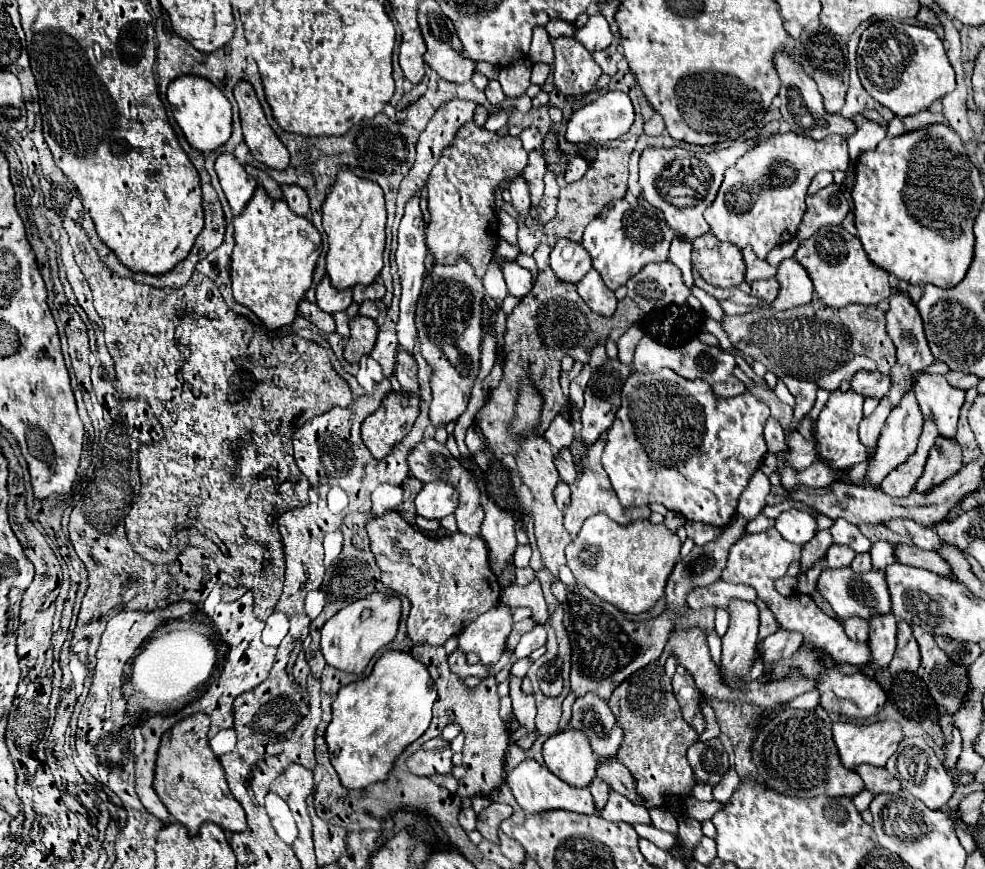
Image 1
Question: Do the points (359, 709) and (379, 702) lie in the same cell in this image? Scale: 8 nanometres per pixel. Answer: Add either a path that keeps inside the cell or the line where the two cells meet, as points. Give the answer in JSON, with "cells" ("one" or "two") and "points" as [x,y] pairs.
{"cells":"one","points":[[360,709]]}

